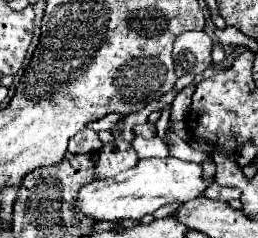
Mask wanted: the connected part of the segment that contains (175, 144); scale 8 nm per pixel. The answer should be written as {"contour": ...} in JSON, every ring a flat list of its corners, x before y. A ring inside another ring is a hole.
{"contour":[[171,126,167,128,168,144,170,145,169,155,181,159,183,161,195,162,202,164,208,155,204,152,192,149,185,141,180,140,179,137,172,131]]}

